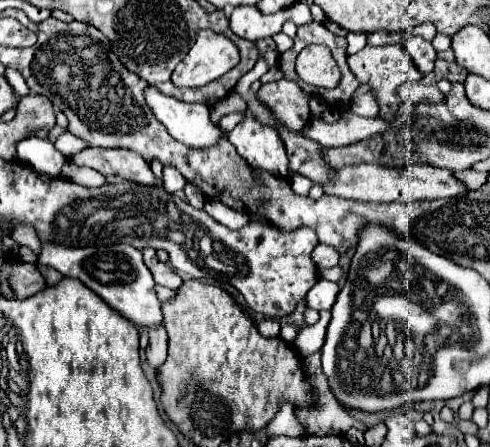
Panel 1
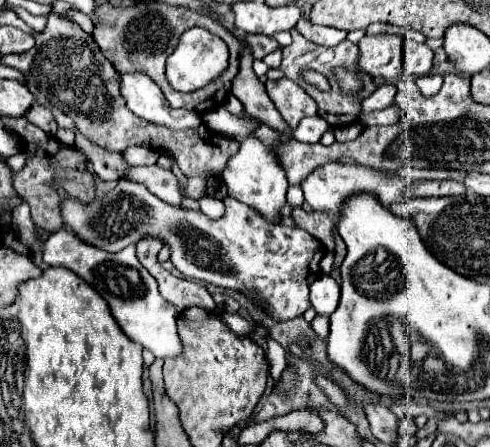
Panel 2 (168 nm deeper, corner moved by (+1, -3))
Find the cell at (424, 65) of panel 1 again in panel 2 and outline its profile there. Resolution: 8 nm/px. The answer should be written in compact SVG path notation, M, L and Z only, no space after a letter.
M413 40L403 42L403 70L415 78L427 76L433 68L433 50Z

